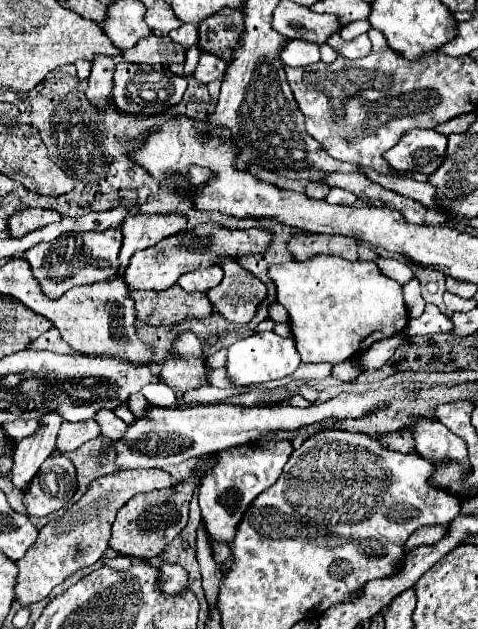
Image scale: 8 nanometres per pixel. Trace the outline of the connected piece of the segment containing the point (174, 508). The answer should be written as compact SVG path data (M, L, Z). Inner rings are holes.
M207 459L205 463L197 465L193 469L193 475L195 475L193 479L181 481L169 489L139 493L131 501L127 501L127 505L123 505L123 509L119 511L119 515L113 523L113 535L111 535L109 547L119 551L121 555L137 557L137 559L151 559L151 557L161 555L163 549L167 547L167 543L173 541L177 537L177 533L181 533L181 529L187 525L189 501L195 493L195 487L201 483L205 471L209 471L209 469L213 469L213 459Z

